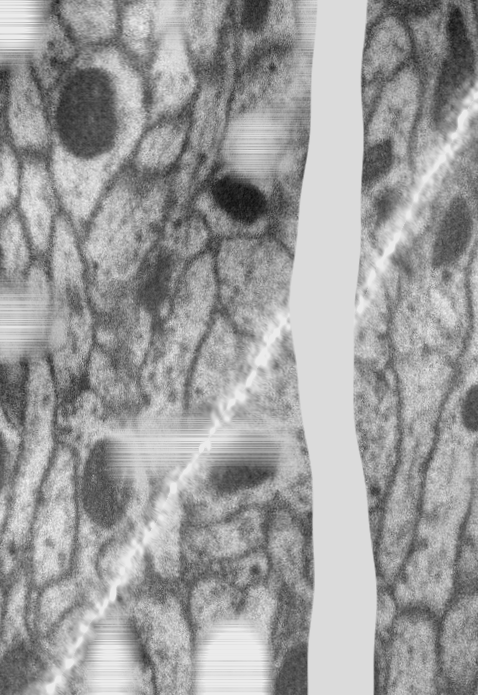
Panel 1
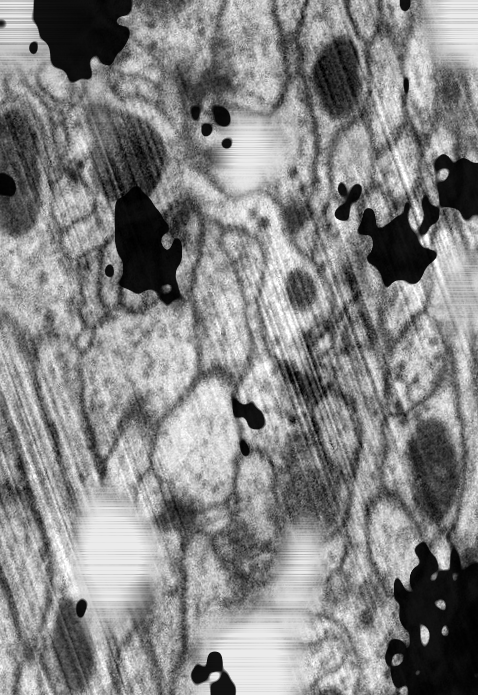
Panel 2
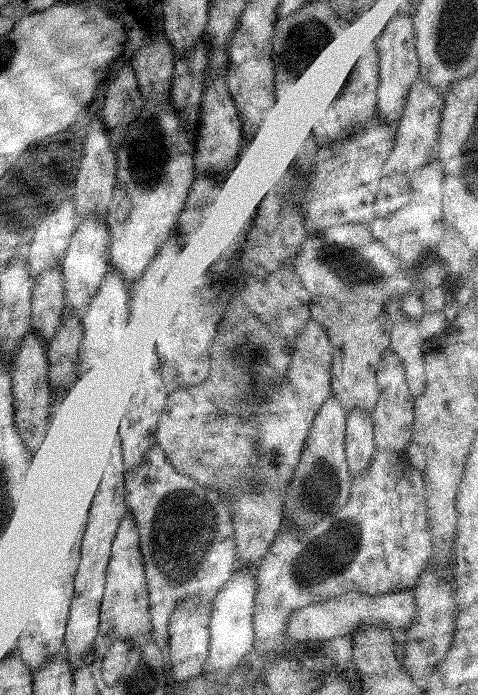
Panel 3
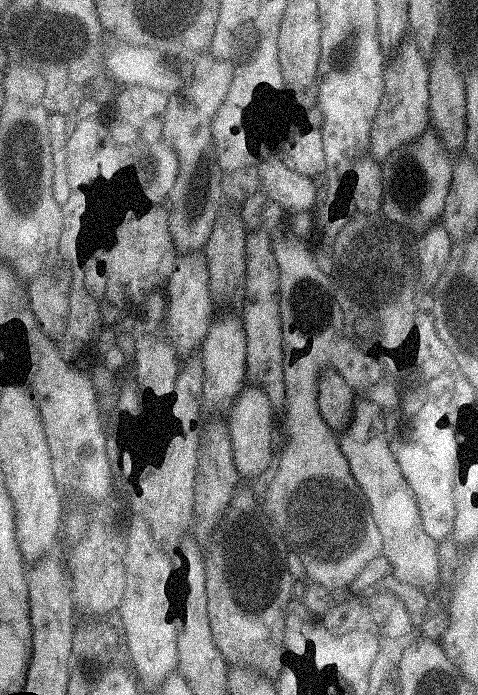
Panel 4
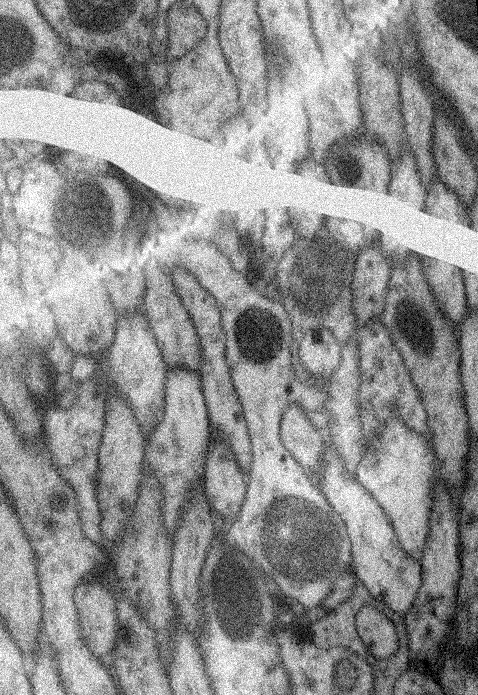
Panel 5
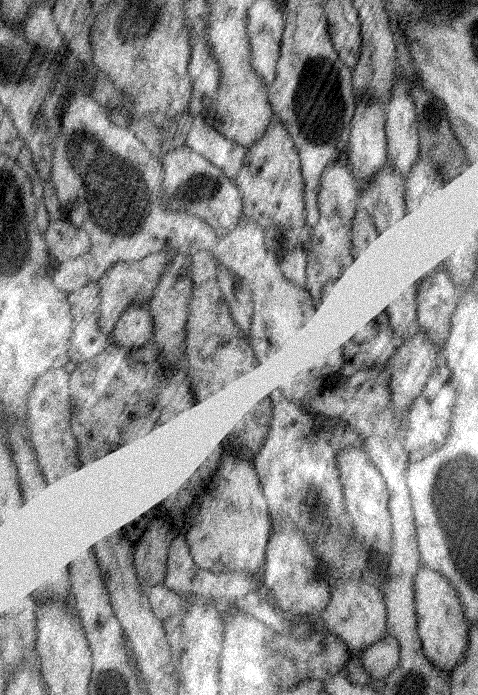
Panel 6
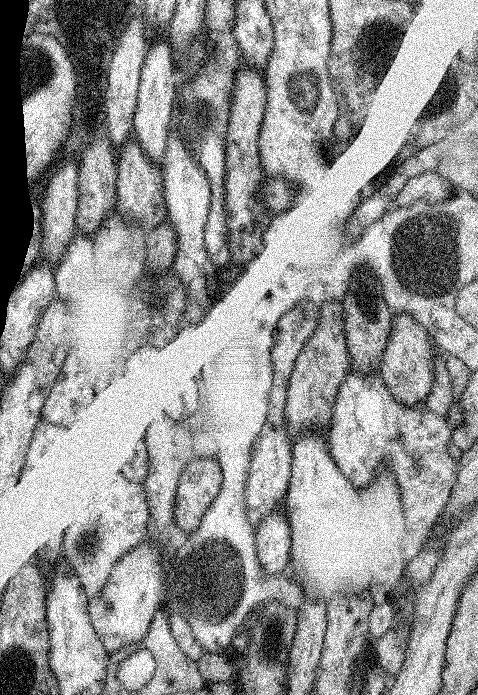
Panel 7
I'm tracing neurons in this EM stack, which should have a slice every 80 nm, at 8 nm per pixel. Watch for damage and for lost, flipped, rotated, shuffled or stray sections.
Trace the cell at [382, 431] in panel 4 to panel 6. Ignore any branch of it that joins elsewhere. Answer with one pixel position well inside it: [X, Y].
[443, 627]

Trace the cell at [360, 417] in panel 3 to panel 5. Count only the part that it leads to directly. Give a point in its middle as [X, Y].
[85, 316]

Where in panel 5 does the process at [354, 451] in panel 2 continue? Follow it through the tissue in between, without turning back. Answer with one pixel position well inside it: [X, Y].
[305, 442]

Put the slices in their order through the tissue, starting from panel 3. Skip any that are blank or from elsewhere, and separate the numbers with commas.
3, 1, 6, 2, 7, 5, 4

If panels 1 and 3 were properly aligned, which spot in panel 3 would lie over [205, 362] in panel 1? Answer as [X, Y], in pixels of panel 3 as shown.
[323, 431]

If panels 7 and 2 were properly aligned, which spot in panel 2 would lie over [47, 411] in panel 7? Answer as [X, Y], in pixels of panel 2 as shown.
[444, 386]

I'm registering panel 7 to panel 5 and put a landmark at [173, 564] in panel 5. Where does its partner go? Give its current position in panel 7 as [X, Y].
[328, 599]

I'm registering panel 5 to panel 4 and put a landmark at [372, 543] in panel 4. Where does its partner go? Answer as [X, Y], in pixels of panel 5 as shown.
[348, 562]

